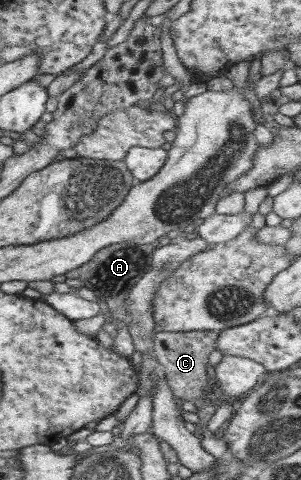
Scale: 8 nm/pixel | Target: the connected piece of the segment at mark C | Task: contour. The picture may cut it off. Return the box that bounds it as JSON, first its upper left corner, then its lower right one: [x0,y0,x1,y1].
[152,331,217,402]

